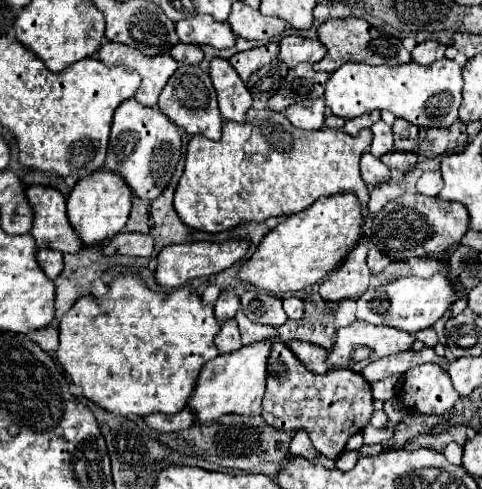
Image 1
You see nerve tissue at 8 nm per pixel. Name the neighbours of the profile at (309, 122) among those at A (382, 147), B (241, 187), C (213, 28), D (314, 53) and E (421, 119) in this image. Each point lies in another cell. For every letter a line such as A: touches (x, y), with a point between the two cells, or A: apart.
A: apart
B: touches (299, 127)
C: apart
D: apart
E: touches (325, 104)

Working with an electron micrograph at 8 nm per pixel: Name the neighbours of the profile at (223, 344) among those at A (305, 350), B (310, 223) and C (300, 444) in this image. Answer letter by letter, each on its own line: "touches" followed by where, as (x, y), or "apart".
A: apart
B: apart
C: apart

